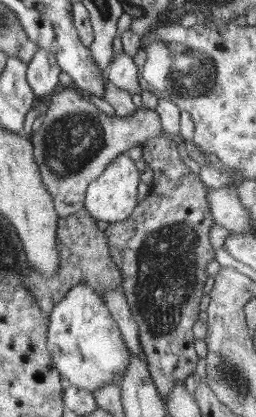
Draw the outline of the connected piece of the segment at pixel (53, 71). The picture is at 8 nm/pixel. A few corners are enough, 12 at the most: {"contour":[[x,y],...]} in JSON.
{"contour":[[38,48],[28,63],[28,85],[36,96],[59,88],[57,58]]}

